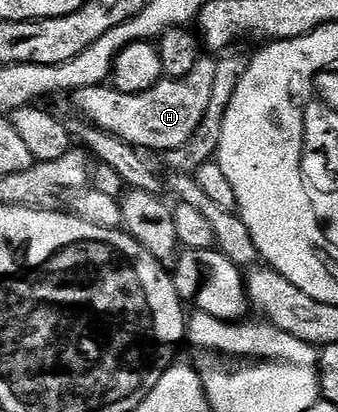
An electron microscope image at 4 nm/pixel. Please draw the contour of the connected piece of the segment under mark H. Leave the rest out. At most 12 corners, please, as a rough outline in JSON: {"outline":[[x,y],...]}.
{"outline":[[216,60],[150,90],[71,93],[94,126],[163,154],[197,130]]}

